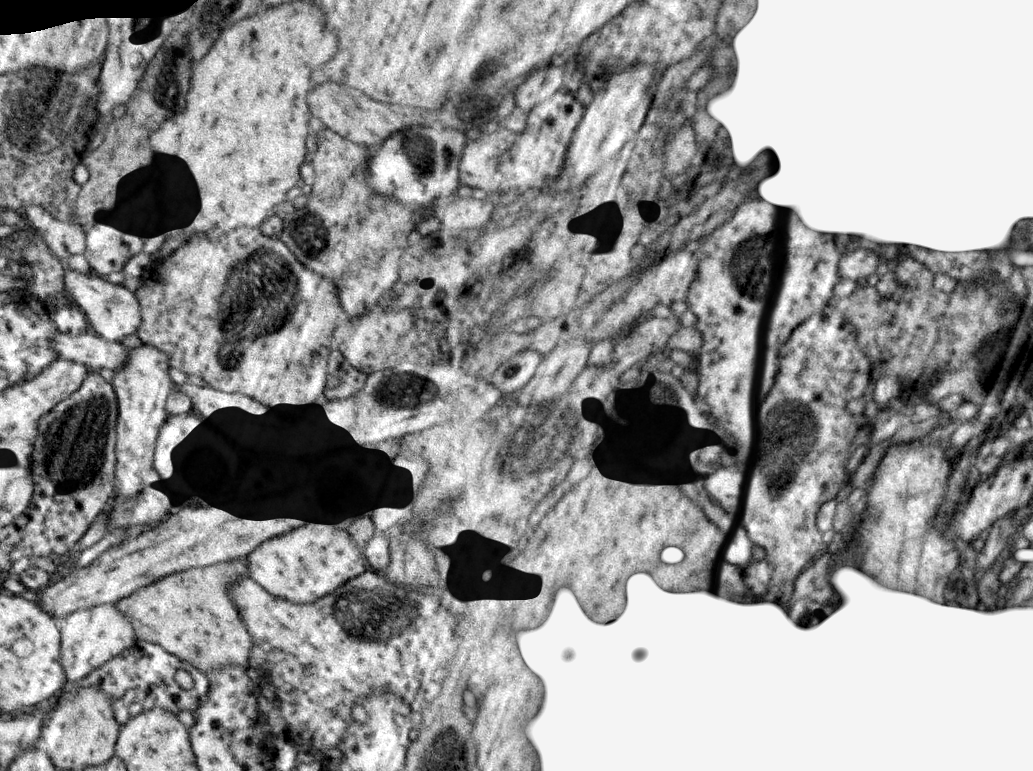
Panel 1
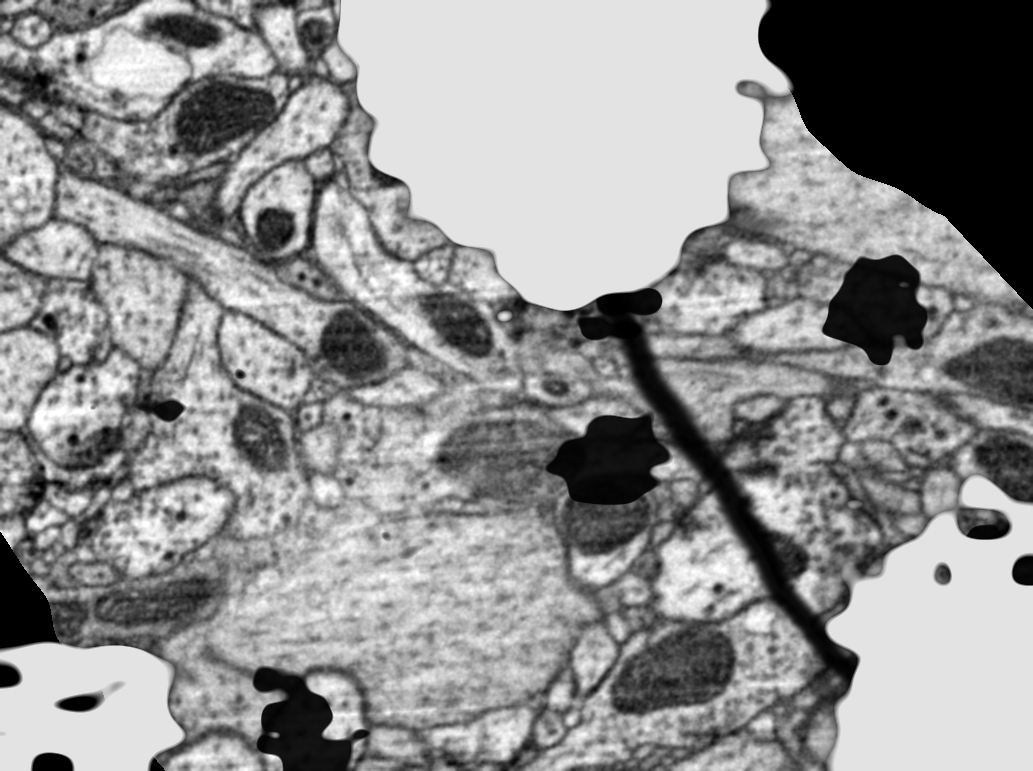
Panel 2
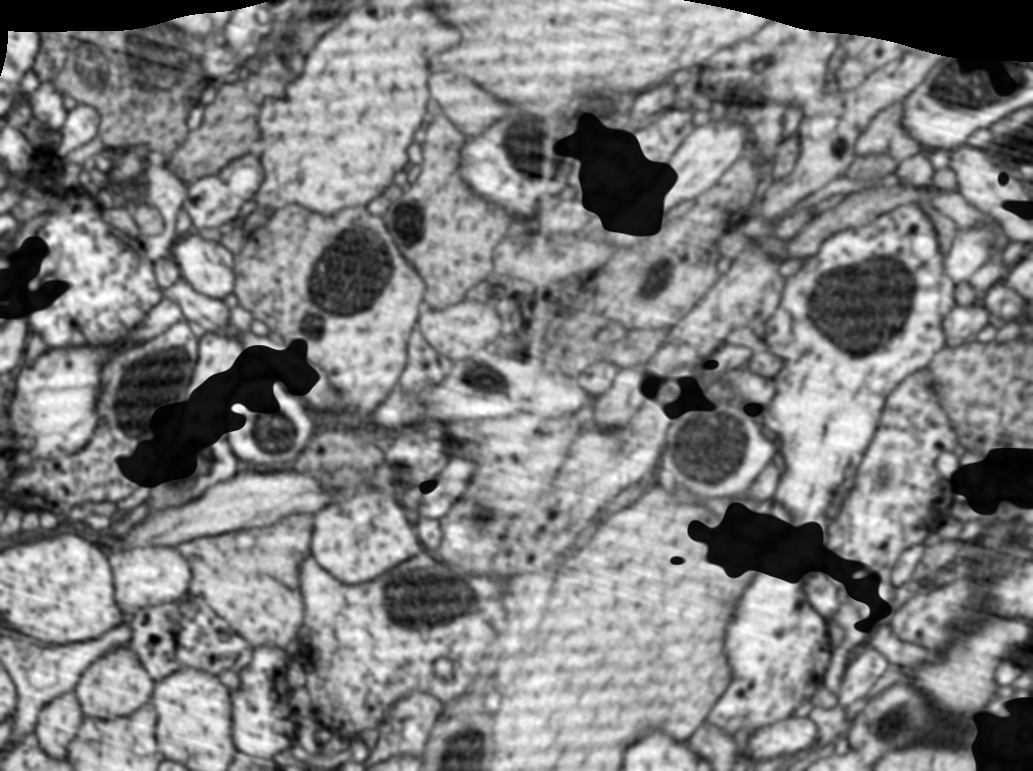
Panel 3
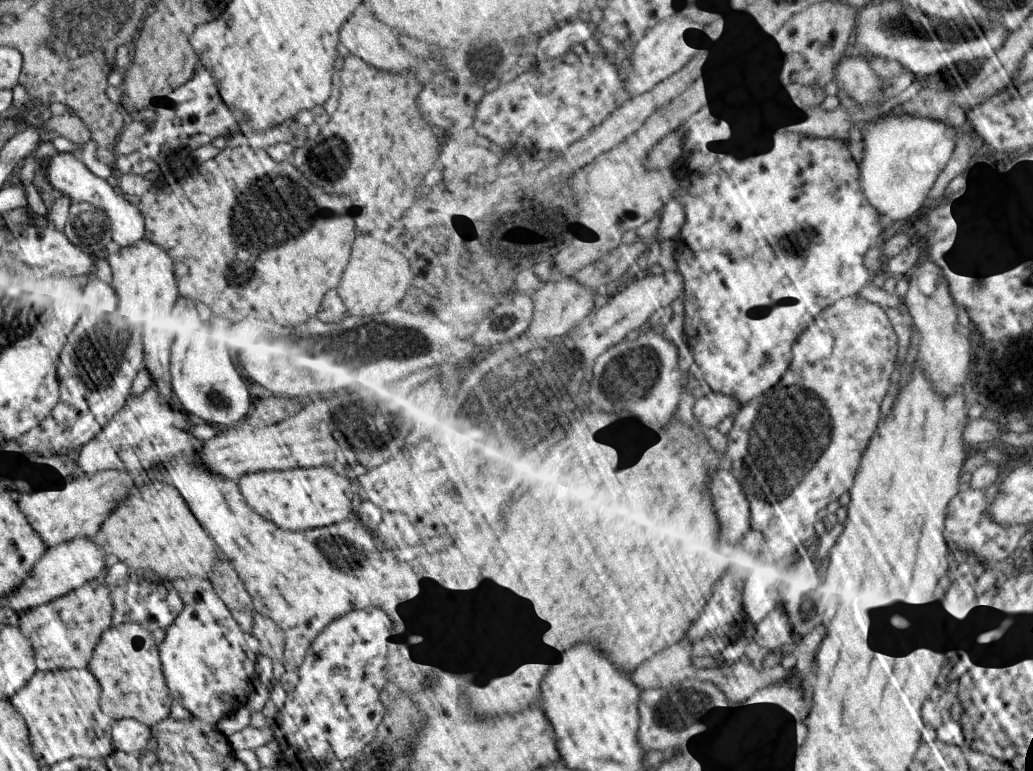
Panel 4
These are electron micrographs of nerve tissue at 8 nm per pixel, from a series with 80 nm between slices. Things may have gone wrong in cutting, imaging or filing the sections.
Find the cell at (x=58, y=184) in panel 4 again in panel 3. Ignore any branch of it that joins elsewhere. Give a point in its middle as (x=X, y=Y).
(x=205, y=266)

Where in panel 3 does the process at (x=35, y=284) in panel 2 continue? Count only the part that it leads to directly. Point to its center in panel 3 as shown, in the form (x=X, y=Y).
(x=115, y=685)

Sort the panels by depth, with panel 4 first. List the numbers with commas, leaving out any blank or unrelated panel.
4, 2, 1, 3

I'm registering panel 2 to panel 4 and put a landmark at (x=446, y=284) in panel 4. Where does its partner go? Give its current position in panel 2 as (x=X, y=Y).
(x=542, y=318)

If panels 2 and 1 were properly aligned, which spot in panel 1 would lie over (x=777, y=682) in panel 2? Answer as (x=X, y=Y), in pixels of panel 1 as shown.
(x=856, y=380)

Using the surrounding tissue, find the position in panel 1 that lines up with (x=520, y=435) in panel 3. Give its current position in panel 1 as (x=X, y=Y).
(x=450, y=440)

